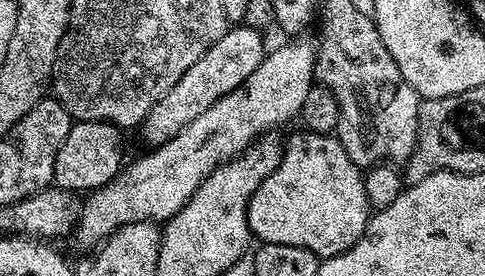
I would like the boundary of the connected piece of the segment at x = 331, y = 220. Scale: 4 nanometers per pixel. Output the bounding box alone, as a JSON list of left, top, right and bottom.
[248,131,370,258]

